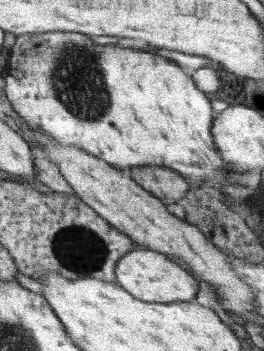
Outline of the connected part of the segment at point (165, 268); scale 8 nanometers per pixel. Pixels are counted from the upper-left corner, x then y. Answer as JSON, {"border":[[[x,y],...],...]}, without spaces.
{"border":[[[144,248],[137,249],[122,256],[122,261],[117,267],[116,282],[122,285],[130,294],[144,302],[194,302],[200,292],[200,282],[176,262],[168,260],[164,254]]]}

